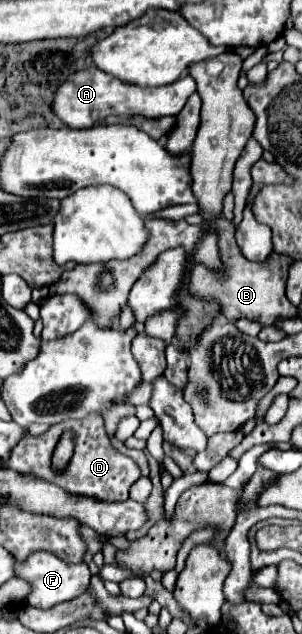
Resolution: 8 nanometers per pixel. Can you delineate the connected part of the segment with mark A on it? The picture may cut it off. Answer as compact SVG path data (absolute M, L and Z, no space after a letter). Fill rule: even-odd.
M92 66L88 70L80 70L64 82L54 98L54 110L58 118L68 124L70 128L92 128L98 124L98 120L106 116L146 116L146 118L162 118L162 116L176 116L190 94L196 92L196 82L192 76L180 78L180 82L174 82L172 86L136 86L122 82L100 68Z

